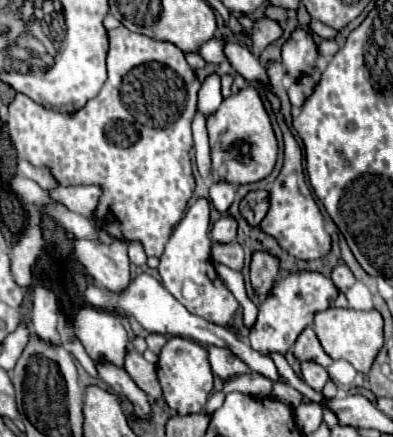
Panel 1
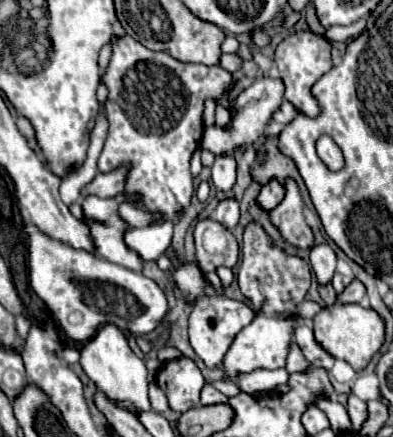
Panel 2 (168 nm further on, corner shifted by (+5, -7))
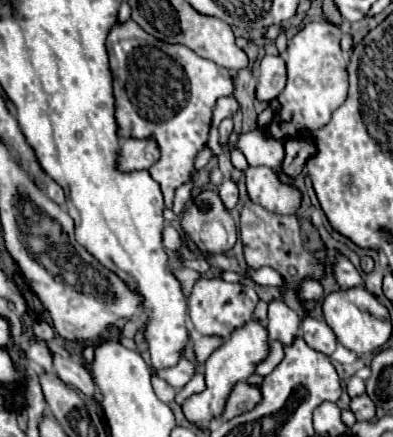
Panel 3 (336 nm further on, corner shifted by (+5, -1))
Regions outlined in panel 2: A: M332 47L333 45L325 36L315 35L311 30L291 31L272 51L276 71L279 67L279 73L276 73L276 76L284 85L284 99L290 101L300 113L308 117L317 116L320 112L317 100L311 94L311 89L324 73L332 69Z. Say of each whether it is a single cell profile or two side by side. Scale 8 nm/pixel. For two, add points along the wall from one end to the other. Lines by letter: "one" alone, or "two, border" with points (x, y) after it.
A: one

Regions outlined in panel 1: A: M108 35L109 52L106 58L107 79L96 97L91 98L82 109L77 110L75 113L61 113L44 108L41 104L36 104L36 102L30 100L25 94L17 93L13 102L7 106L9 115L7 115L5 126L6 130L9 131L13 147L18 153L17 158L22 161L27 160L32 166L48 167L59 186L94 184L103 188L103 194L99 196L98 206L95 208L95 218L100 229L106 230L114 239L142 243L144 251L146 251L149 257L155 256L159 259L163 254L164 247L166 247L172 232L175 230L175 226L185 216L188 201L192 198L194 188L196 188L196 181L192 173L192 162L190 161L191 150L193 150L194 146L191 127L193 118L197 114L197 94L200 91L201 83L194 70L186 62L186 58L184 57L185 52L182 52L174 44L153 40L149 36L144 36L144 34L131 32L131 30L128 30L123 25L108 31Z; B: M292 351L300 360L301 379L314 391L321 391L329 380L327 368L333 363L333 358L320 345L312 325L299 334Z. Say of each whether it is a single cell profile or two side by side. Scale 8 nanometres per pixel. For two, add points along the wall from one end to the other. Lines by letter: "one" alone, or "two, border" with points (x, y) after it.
A: one
B: two, border (300, 361), (311, 360), (319, 363), (326, 369)

